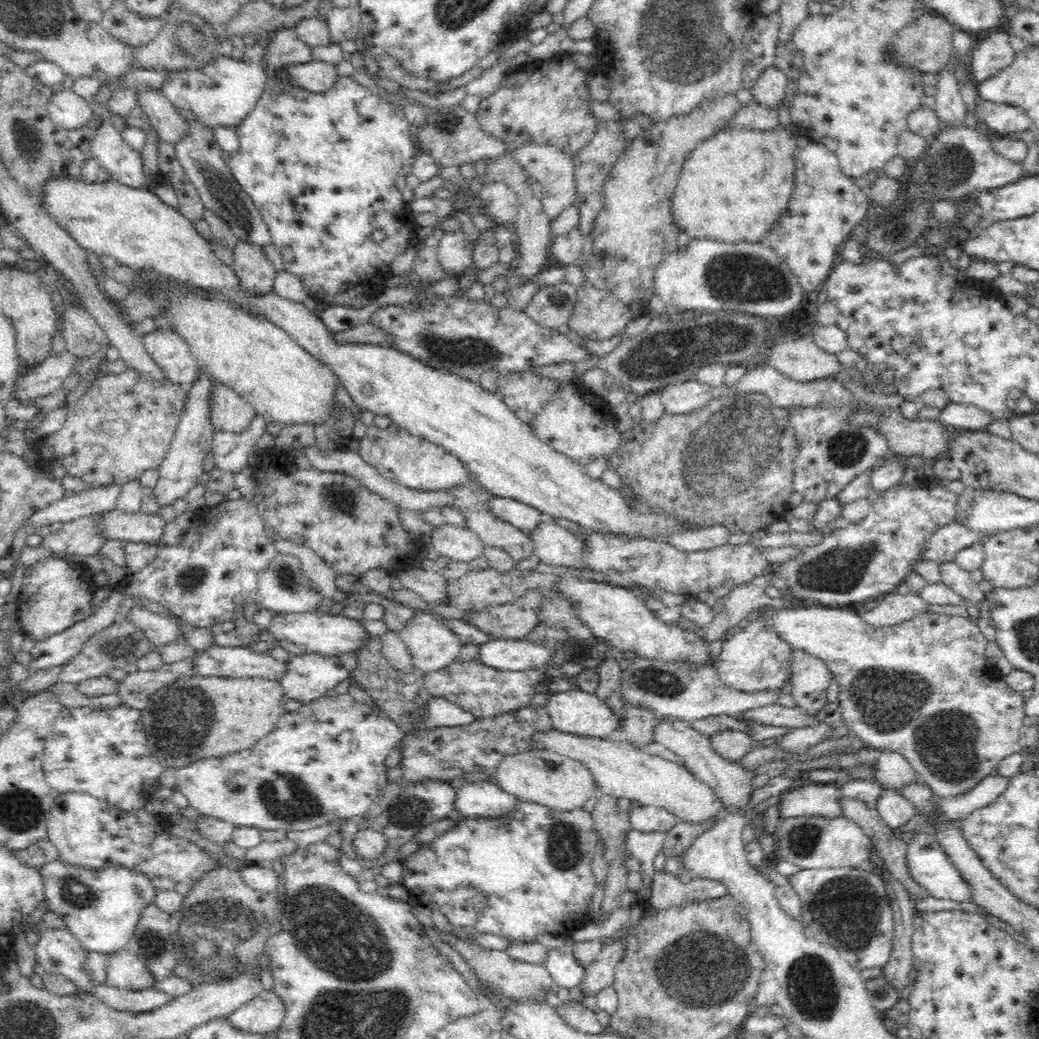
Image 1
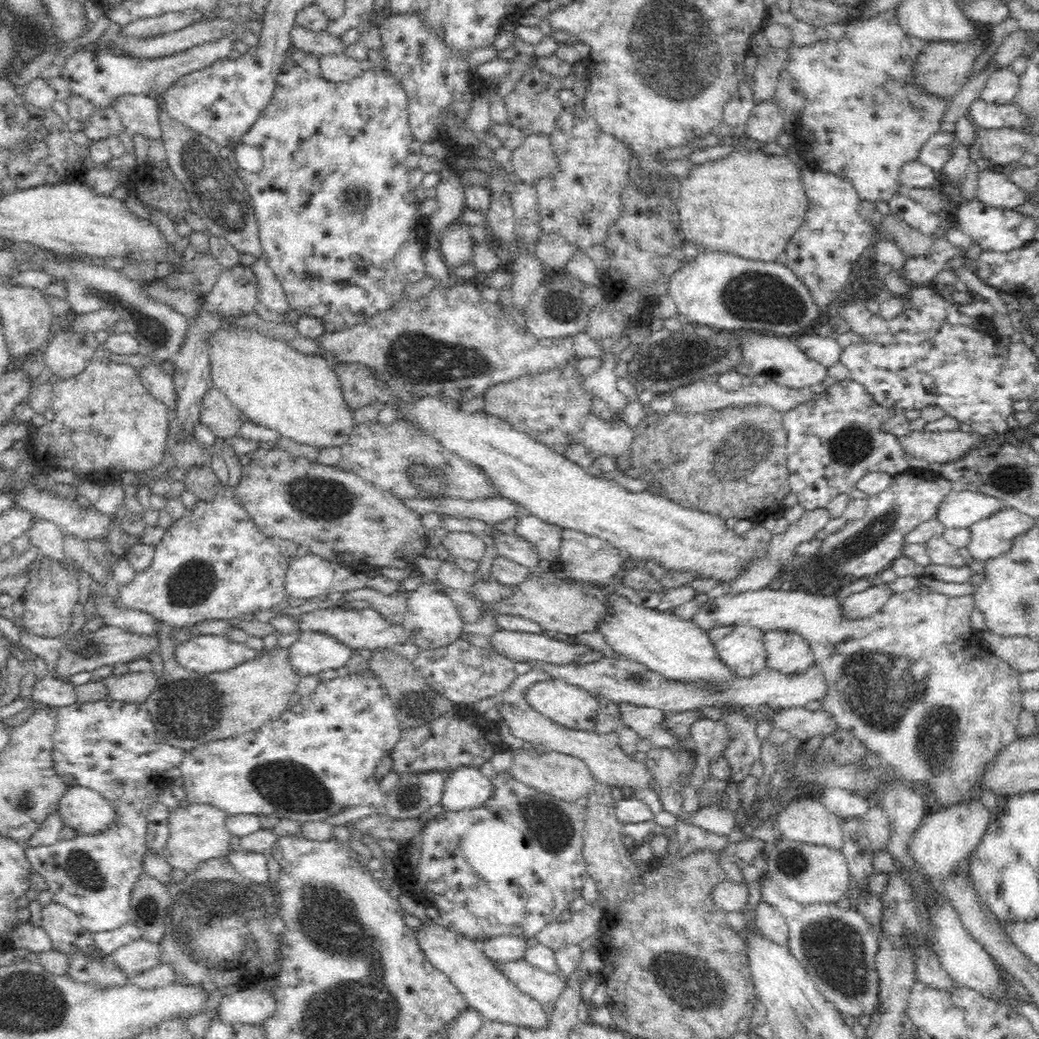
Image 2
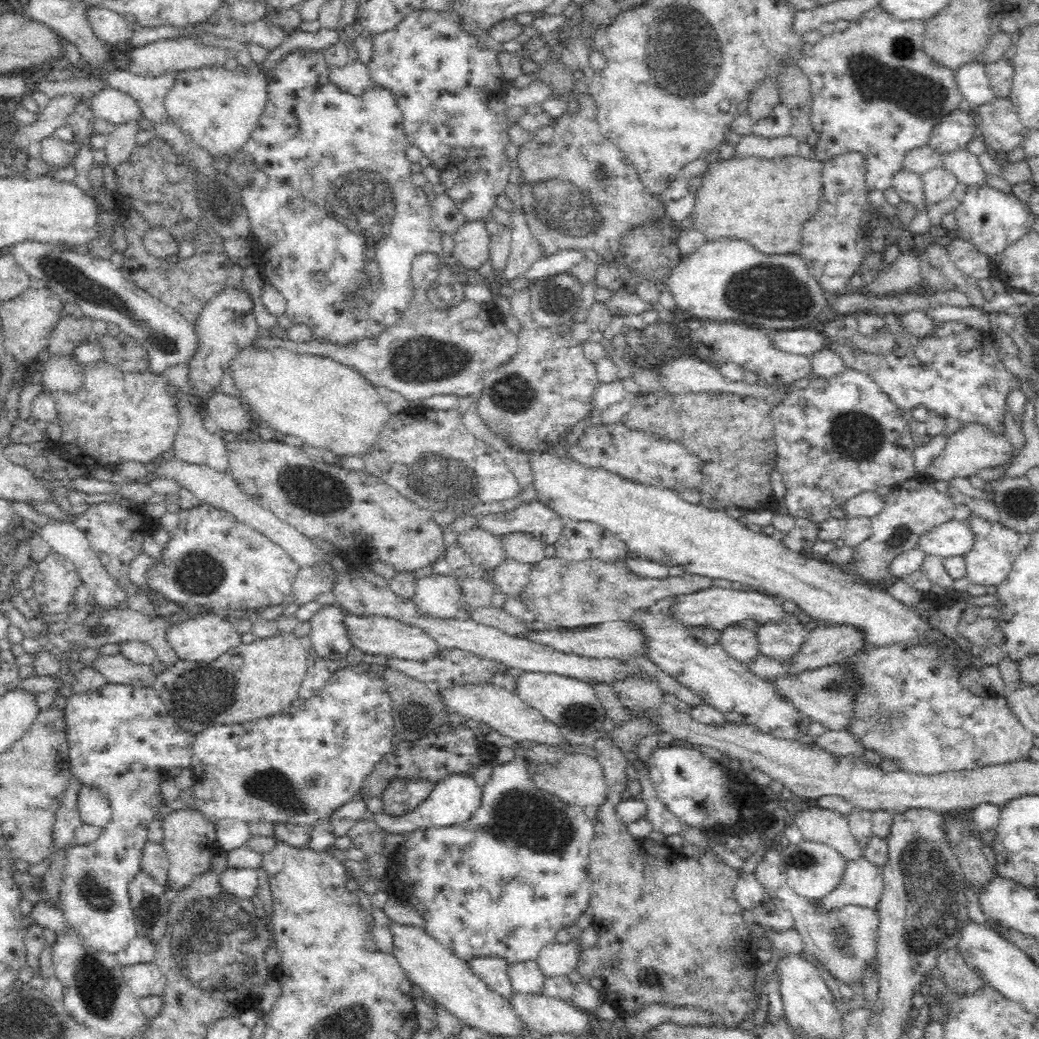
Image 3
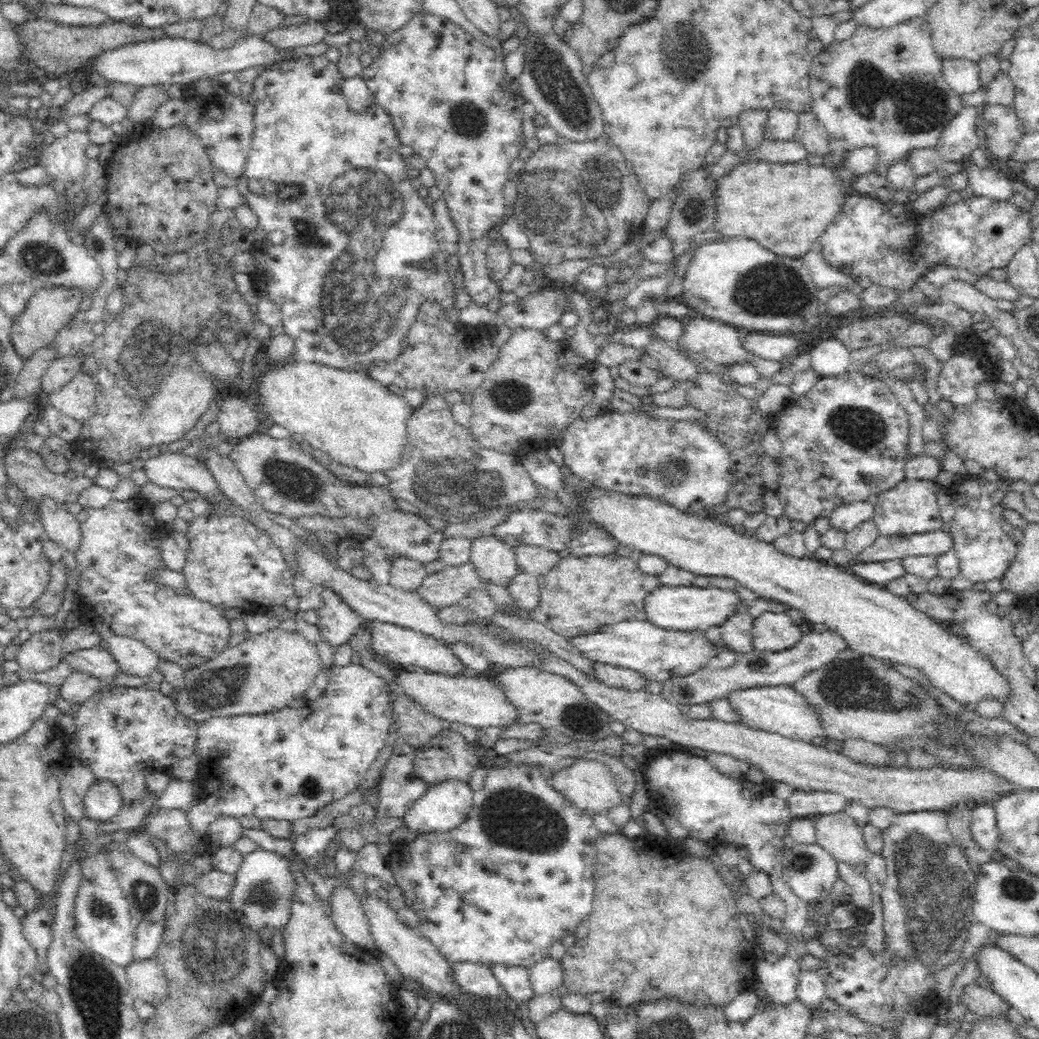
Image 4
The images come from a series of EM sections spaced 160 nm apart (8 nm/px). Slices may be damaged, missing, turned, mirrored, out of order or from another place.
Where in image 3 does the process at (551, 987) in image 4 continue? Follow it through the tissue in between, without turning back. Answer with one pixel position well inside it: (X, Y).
(558, 958)

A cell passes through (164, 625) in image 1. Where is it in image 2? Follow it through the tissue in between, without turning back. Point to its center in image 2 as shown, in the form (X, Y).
(137, 621)

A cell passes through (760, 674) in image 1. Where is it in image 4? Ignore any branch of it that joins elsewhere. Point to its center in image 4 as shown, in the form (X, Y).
(736, 633)

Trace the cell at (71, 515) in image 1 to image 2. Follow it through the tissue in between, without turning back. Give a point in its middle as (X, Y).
(9, 527)

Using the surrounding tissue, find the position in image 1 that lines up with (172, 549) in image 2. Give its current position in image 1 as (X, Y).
(178, 549)

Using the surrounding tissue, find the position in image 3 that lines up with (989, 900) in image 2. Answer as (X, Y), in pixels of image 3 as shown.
(996, 884)

